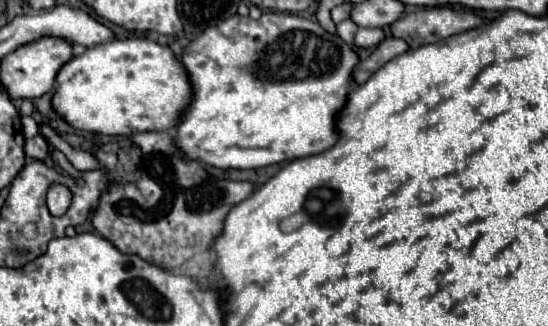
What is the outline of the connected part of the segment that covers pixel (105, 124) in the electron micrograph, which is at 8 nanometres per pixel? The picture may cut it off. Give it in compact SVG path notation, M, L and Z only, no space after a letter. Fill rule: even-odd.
M114 39L102 45L88 47L82 55L72 57L56 77L56 91L52 93L52 109L74 129L102 133L102 135L134 135L142 131L172 129L178 125L182 111L190 103L190 81L174 57L174 53L150 39Z

